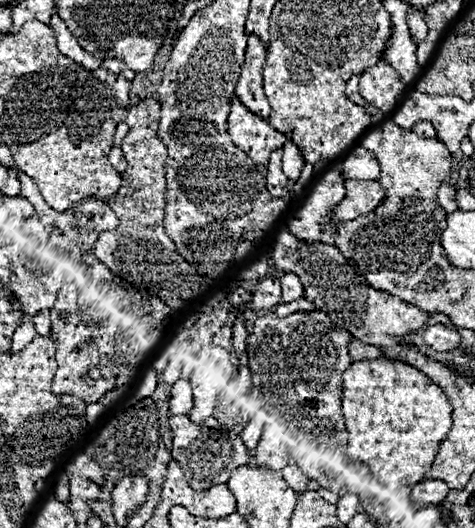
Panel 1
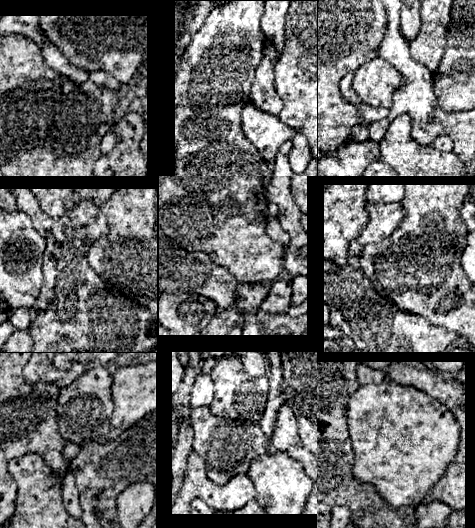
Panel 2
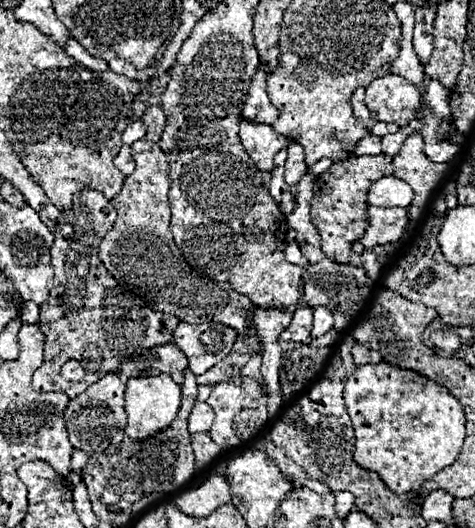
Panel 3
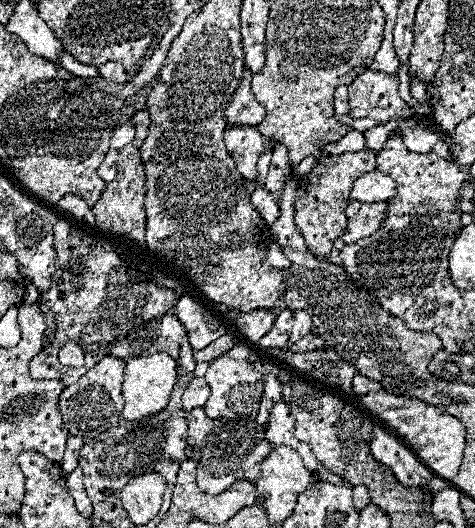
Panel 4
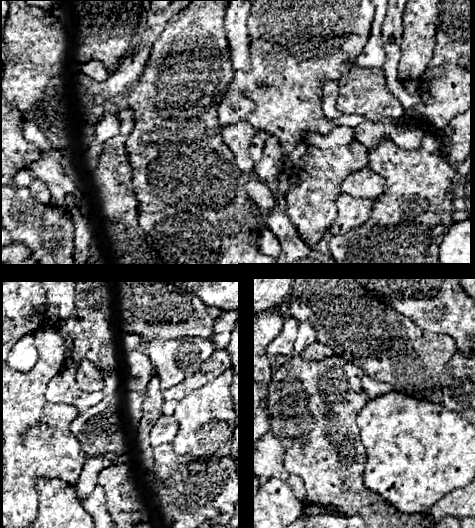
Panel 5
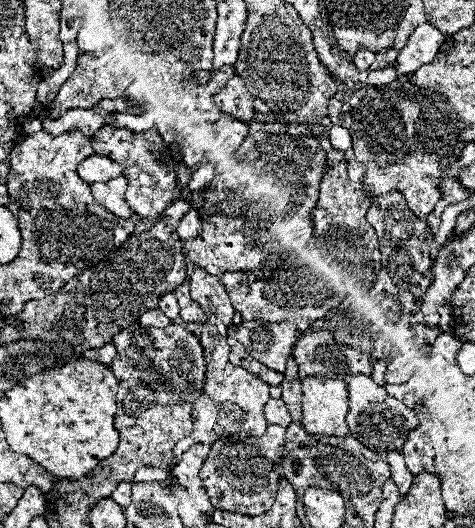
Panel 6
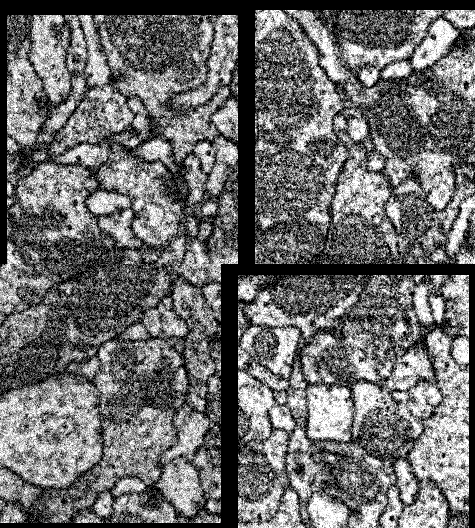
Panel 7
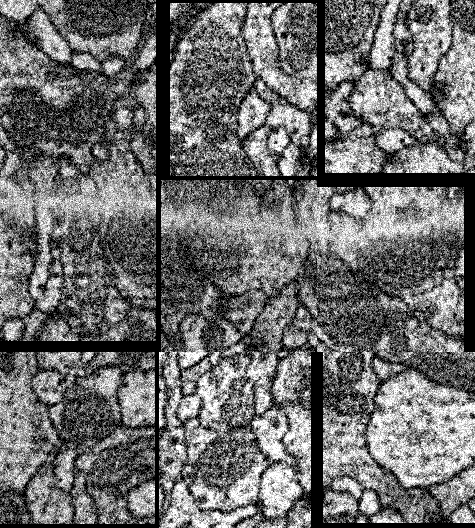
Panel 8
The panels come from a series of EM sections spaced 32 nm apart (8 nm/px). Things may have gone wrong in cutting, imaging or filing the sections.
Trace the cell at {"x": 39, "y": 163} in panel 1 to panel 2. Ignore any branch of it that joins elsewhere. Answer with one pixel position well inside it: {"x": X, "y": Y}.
{"x": 46, "y": 132}

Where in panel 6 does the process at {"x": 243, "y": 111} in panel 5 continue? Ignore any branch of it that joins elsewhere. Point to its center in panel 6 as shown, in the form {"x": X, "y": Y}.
{"x": 234, "y": 101}

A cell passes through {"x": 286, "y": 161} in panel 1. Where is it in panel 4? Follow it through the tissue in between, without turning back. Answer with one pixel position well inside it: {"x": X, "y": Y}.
{"x": 281, "y": 172}

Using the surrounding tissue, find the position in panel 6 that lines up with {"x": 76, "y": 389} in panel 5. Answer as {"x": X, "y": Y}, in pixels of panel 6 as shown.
{"x": 412, "y": 379}

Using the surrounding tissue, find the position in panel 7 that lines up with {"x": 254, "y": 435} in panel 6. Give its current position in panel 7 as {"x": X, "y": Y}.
{"x": 258, "y": 441}

